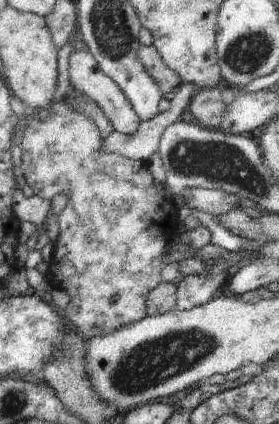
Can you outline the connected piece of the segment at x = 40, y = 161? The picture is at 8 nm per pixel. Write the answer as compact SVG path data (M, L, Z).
M57 100L52 102L48 108L42 109L37 113L29 114L29 118L25 118L25 124L26 128L24 129L22 140L19 143L20 148L23 149L21 168L25 178L23 181L24 184L28 184L28 186L34 190L36 197L43 198L47 201L50 201L56 194L62 194L64 192L70 194L68 206L58 215L59 236L54 240L53 245L50 246L47 253L50 286L66 290L68 296L70 296L70 301L64 309L64 318L67 324L78 332L80 336L88 340L102 334L109 335L112 331L117 331L123 326L137 323L147 316L146 299L148 294L161 283L160 271L164 268L162 265L162 257L167 254L166 250L168 246L170 246L170 242L174 239L174 236L182 236L182 233L176 232L176 227L179 225L179 223L175 221L179 205L178 201L175 197L173 199L166 198L164 190L154 192L152 175L148 170L147 162L129 159L118 153L103 153L101 151L103 139L100 137L100 128L90 117L74 110L66 100Z

